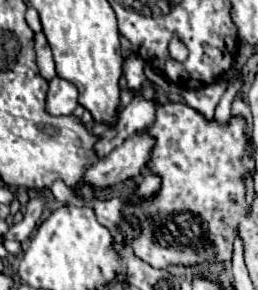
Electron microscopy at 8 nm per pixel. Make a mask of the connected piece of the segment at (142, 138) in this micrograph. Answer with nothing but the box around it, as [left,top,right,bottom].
[83,129,153,187]

